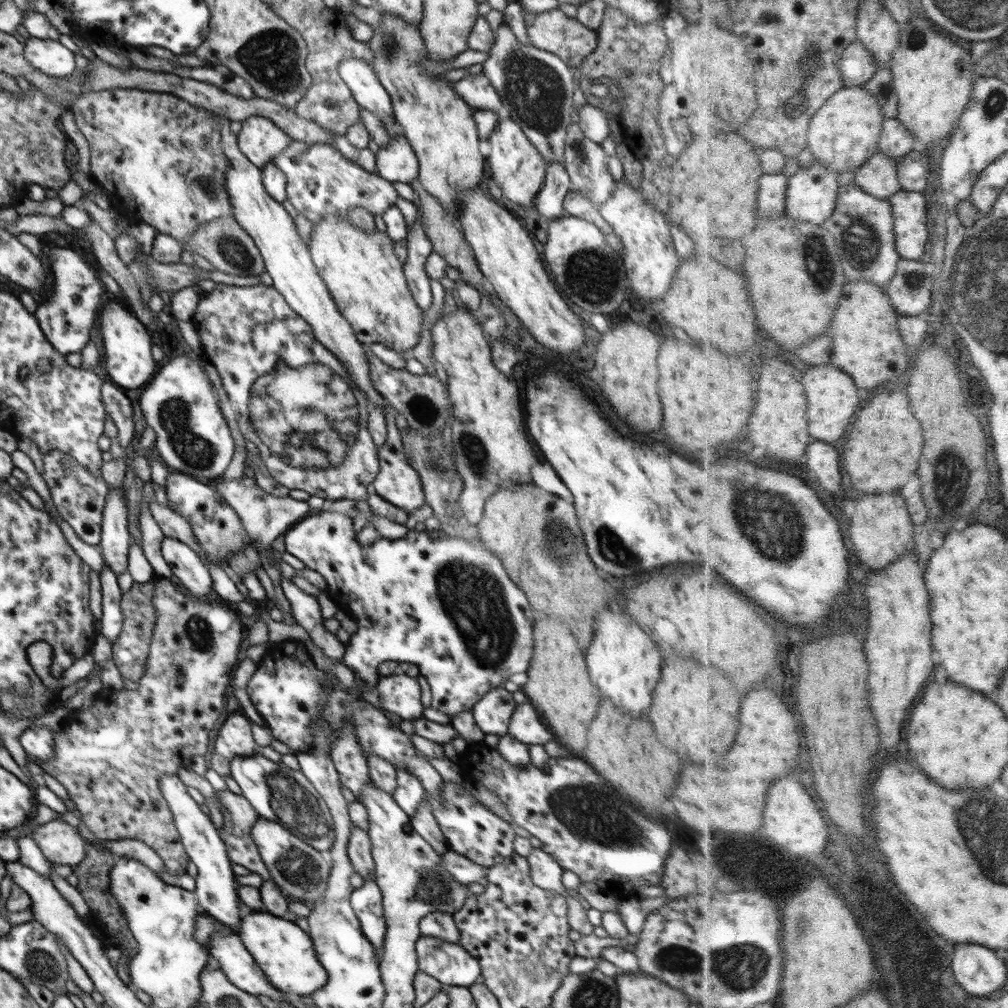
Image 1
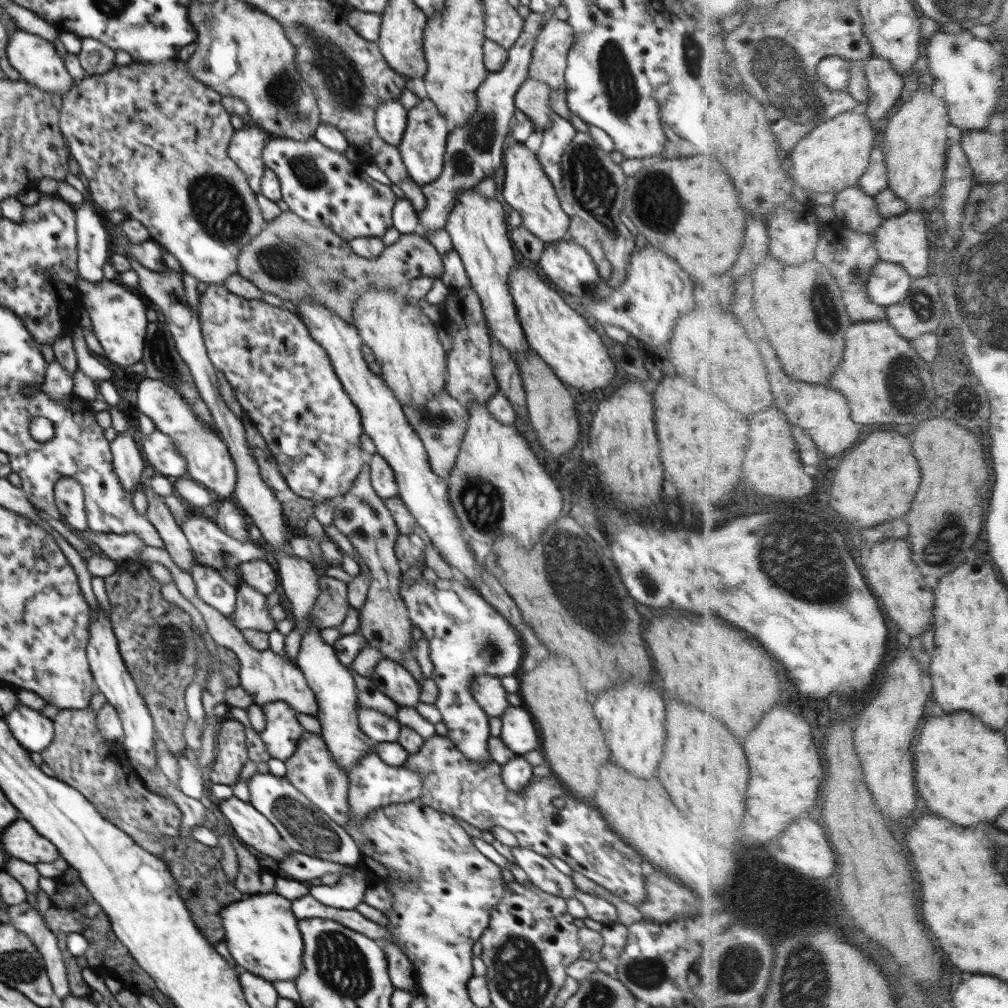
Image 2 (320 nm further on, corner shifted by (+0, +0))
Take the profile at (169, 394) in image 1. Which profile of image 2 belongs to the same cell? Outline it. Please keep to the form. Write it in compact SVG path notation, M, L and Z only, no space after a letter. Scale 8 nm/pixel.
M146 377L138 384L137 410L152 419L155 428L170 436L178 452L186 458L187 477L212 491L217 500L233 500L237 487L237 468L222 436L202 422L177 389L161 380Z

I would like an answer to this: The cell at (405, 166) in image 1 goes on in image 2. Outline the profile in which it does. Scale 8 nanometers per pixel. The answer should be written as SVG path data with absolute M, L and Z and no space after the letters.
M429 99L421 100L408 111L407 126L397 150L401 154L406 170L416 184L430 184L442 174L448 134L449 126L446 117L438 112L436 105Z

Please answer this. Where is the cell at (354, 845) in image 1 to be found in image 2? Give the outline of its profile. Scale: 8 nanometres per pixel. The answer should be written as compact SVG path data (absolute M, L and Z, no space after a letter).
M304 729L294 754L285 760L285 769L285 777L310 800L310 805L323 810L338 826L343 828L348 824L349 780L330 754L322 735Z

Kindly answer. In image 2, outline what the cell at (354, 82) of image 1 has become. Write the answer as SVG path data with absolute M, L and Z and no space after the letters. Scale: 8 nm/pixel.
M400 100L386 101L376 109L375 126L378 135L386 143L398 148L407 126L408 111Z

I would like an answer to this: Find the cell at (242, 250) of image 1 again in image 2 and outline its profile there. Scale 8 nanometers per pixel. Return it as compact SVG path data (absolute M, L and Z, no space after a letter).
M291 211L281 212L280 216L274 218L274 221L266 222L263 229L246 246L242 247L237 263L237 273L254 283L261 291L270 292L292 303L301 302L303 298L315 300L319 304L325 304L327 308L335 312L336 316L350 324L355 322L353 304L359 299L359 294L371 288L371 284L377 284L379 288L395 290L400 284L409 284L420 276L429 276L438 281L444 272L442 254L417 232L401 233L398 241L387 246L377 257L364 258L350 248L349 241L332 232L327 226L313 225Z

